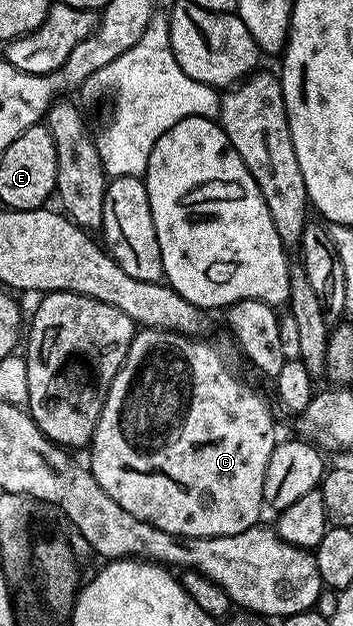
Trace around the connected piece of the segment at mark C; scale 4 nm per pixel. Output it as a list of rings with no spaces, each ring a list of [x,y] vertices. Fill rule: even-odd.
[[[141,328],[130,343],[130,351],[126,351],[124,366],[114,375],[114,383],[110,383],[110,391],[106,395],[106,403],[102,407],[102,415],[96,424],[96,430],[90,442],[92,461],[90,468],[94,479],[98,479],[98,487],[123,507],[130,511],[134,519],[142,519],[158,531],[166,531],[179,537],[221,537],[222,535],[238,535],[261,520],[260,509],[265,508],[262,487],[266,479],[266,463],[270,463],[270,455],[278,444],[276,425],[272,422],[272,409],[251,389],[240,382],[240,377],[228,366],[228,361],[211,345],[200,337],[185,337],[183,333],[168,333],[164,329]]]

